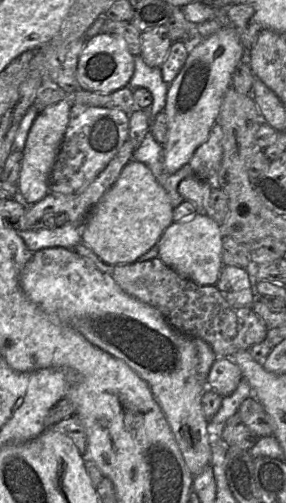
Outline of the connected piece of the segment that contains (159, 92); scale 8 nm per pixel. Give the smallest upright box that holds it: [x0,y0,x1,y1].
[128,54,169,119]

